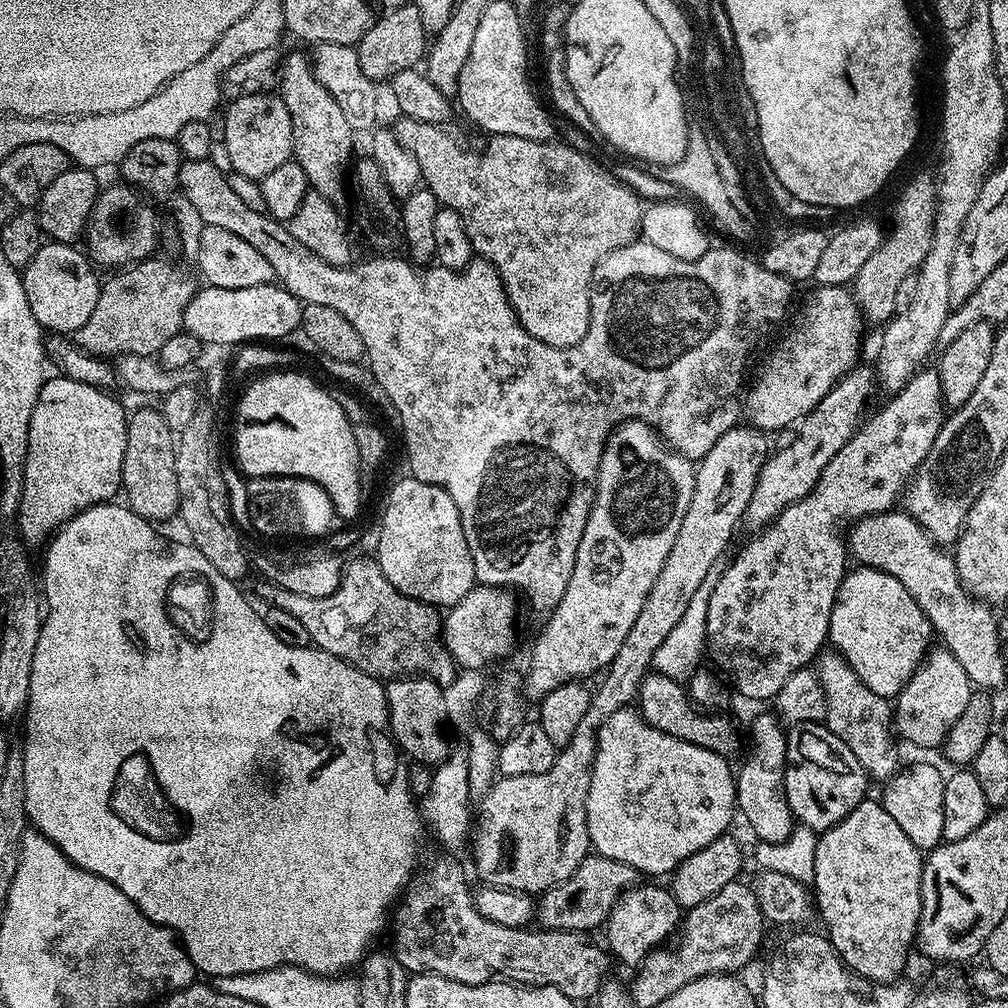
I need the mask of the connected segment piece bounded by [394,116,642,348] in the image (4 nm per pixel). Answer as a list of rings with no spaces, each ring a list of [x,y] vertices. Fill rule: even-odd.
[[[400,116],[394,124],[394,131],[398,142],[418,158],[418,166],[421,173],[426,174],[427,187],[436,196],[437,205],[454,210],[464,220],[464,225],[468,231],[468,237],[472,243],[473,253],[479,259],[488,260],[498,270],[498,274],[504,283],[504,289],[508,295],[510,306],[518,318],[518,322],[528,331],[531,336],[546,342],[546,346],[555,348],[569,348],[582,338],[586,338],[588,327],[592,325],[592,307],[590,306],[590,282],[594,274],[594,266],[606,254],[618,250],[627,244],[633,244],[641,235],[640,214],[642,211],[642,200],[639,196],[628,188],[622,181],[613,175],[608,168],[604,169],[602,165],[595,164],[593,157],[586,153],[579,153],[578,150],[570,146],[553,142],[552,140],[531,140],[530,138],[514,138],[513,136],[492,136],[489,144],[485,148],[471,148],[464,144],[460,136],[455,136],[444,124],[431,124],[430,122],[418,122],[409,116]]]

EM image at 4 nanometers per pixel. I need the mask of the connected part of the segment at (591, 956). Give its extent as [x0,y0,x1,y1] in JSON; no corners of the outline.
[390,855,610,1002]

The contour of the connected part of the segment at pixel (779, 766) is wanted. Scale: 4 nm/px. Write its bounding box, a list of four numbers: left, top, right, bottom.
[735,712,794,843]

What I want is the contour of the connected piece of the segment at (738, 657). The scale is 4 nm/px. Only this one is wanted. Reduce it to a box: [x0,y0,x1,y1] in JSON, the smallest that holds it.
[706,371,946,700]

